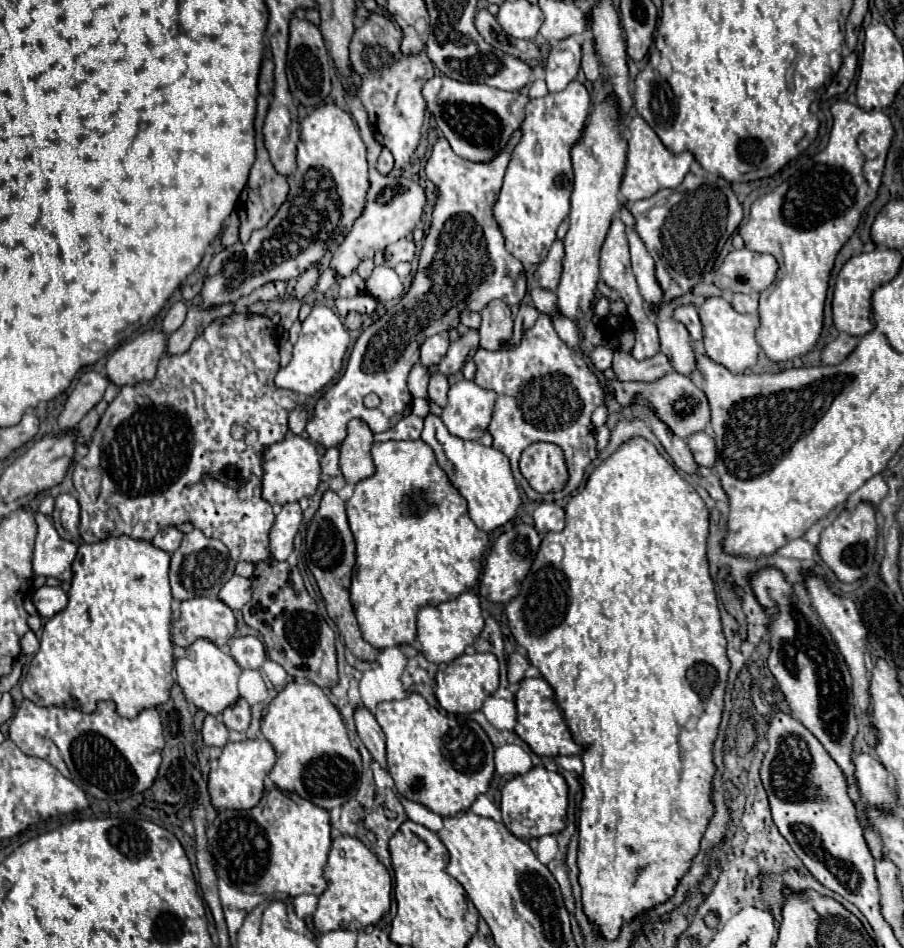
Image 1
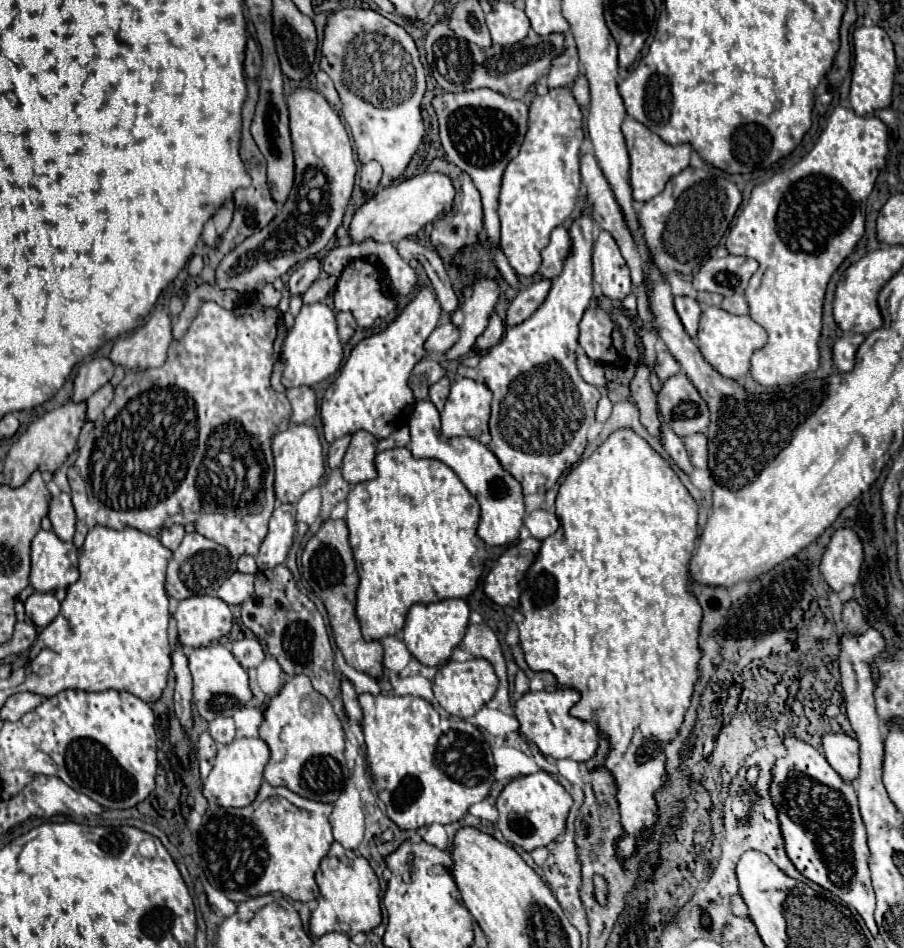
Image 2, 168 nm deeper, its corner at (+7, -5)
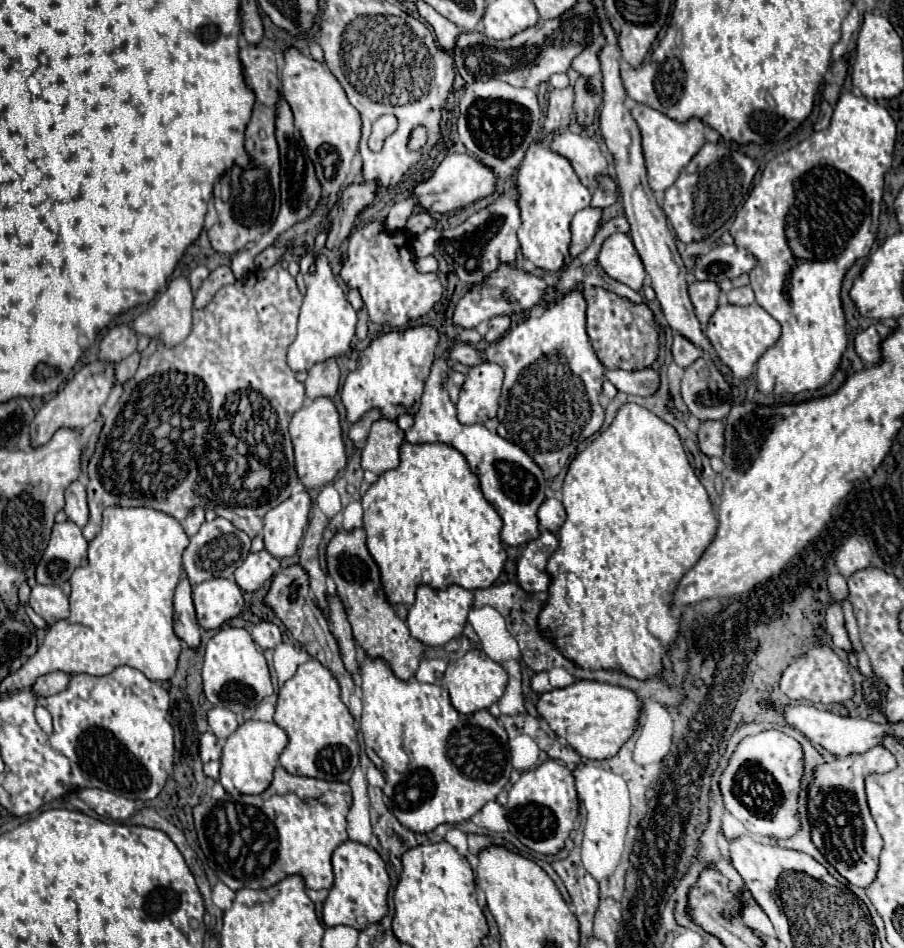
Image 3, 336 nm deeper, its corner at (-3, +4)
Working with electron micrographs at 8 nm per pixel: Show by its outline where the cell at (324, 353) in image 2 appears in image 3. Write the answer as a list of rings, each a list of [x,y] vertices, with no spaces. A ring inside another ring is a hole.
[[[316,254],[314,266],[316,266],[314,274],[310,274],[310,272],[304,274],[306,296],[304,296],[304,302],[300,308],[298,334],[296,334],[296,340],[286,350],[288,366],[294,372],[310,370],[314,364],[318,364],[322,360],[346,354],[350,350],[350,342],[354,338],[354,328],[356,328],[356,310],[346,300],[342,288],[338,286],[326,254]]]

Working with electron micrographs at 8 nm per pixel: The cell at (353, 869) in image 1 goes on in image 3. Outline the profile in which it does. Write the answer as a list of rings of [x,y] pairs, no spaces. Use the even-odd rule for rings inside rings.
[[[346,840],[334,850],[332,866],[336,880],[324,902],[324,912],[322,912],[324,924],[326,926],[346,924],[356,930],[364,930],[366,926],[380,922],[388,912],[386,898],[390,890],[390,876],[386,872],[386,864],[380,858],[380,854],[370,846]]]

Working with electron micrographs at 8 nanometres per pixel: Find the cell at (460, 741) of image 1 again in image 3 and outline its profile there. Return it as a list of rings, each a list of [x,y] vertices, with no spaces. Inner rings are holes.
[[[368,654],[360,660],[362,676],[362,718],[360,728],[364,732],[366,754],[378,764],[386,786],[384,796],[388,810],[398,818],[402,826],[412,832],[432,832],[440,824],[460,824],[470,820],[486,802],[496,800],[510,780],[512,764],[508,750],[508,736],[504,726],[490,712],[460,714],[450,704],[448,690],[438,684],[424,684],[418,680],[400,680],[394,676],[392,668],[382,658],[372,658]]]

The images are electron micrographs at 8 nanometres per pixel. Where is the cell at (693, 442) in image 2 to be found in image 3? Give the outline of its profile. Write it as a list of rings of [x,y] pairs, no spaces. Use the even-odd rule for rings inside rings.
[[[706,420],[698,430],[698,444],[706,456],[724,454],[724,422]]]

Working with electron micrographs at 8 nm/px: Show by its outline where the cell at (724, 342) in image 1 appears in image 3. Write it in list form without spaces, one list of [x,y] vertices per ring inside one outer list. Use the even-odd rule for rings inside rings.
[[[722,304],[716,308],[708,322],[706,336],[712,342],[720,362],[730,368],[734,378],[748,378],[754,370],[754,364],[758,358],[776,344],[776,340],[782,334],[782,326],[778,320],[774,320],[762,306],[758,304],[748,304],[748,306],[732,306],[732,304]]]

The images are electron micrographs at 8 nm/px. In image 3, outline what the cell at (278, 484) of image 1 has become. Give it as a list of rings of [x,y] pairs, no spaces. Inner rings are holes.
[[[322,396],[308,400],[300,410],[296,410],[290,420],[290,436],[294,444],[296,472],[306,488],[320,488],[324,484],[330,484],[346,466],[346,446],[342,440],[340,416],[330,398]]]

